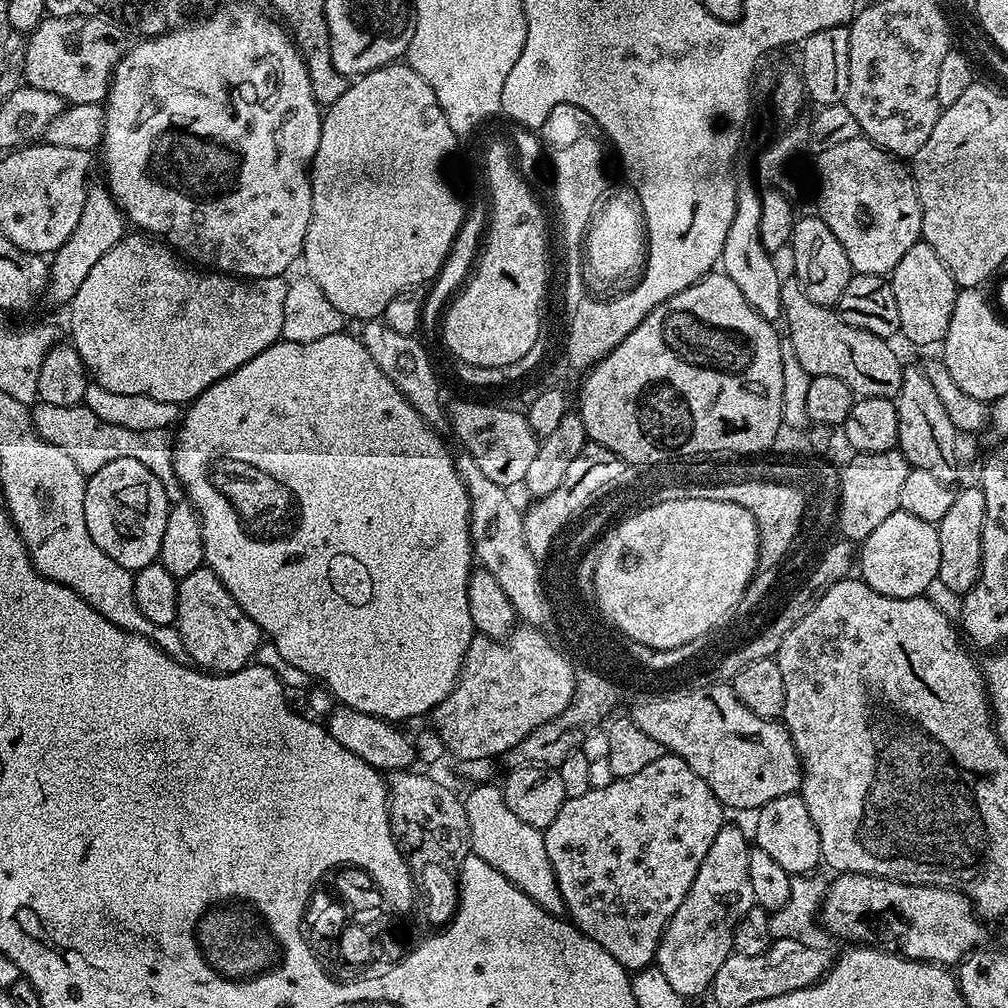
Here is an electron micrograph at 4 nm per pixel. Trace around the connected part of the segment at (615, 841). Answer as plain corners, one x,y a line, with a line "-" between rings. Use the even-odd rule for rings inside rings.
671,754
650,762
650,766
630,774
630,778
609,781
605,788
589,788
582,798
565,800
558,818
543,829
544,845
572,923
635,974
655,961
664,927
674,910
682,906
682,898
686,898
706,850
710,850
718,830
726,823
726,812
714,790
682,758

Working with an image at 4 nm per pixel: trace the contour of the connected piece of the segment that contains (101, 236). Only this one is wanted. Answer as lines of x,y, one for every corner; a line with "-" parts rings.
89,183
88,201
82,210
82,218
74,228
74,234
60,249
54,253
50,260
50,279
46,289
49,296
56,304
67,305
78,294
78,286
82,286
86,274
98,263
98,258
106,254
126,234
126,221
124,213
116,205
116,199
108,192
103,183

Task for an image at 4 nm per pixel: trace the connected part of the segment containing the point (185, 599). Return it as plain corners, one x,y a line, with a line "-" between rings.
203,566
180,578
176,589
178,614
174,626
180,631
182,646
186,646
188,659
193,665
213,674
227,674
242,670
255,661
262,643
261,630
248,617
246,610
234,602
218,574

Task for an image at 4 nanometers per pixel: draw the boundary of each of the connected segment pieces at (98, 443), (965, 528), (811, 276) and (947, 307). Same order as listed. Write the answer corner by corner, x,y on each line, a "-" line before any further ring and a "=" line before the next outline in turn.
40,402
31,409
31,413
36,432
40,437
48,444
68,449
80,472
91,474
102,470
102,466
118,458
134,458
134,462
142,462
142,466
146,466
157,476
168,497
184,496
184,487
176,477
174,440
165,429
130,430
123,426
114,426
98,418
98,415
85,406
71,408
50,406
=
978,486
959,489
950,510
936,525
938,534
938,579
958,594
970,591
980,581
982,570
982,526
986,518
986,494
=
819,214
801,215
792,227
792,264
796,267
794,279
800,283
800,291
810,298
810,302
818,302
825,306
839,305
842,290
846,290
846,282
853,276
852,263
846,258
846,250
838,238
834,238
834,230
826,226
=
921,238
906,250
906,254
902,254
902,262
894,266
890,279
898,305
899,335
905,336
912,344
939,345
946,330
950,330
950,314
954,314
958,291
950,270
946,270
946,262
934,254
934,246

